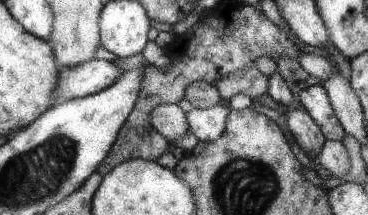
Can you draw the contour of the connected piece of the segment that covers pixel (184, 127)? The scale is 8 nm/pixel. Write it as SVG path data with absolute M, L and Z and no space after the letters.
M176 103L154 107L152 125L169 142L184 136L189 131L185 112Z

